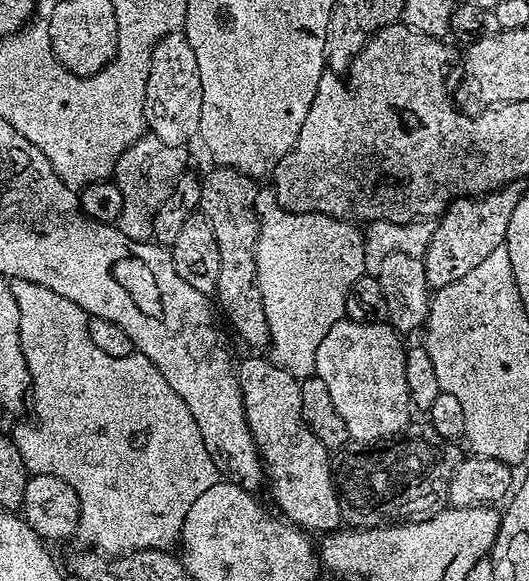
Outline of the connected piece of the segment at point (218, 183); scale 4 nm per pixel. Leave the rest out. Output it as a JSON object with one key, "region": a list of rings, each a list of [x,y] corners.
{"region":[[[222,167],[212,168],[212,173],[208,175],[208,177],[204,176],[202,178],[203,186],[201,187],[201,199],[199,200],[199,209],[205,215],[205,219],[209,219],[209,227],[213,227],[213,235],[217,239],[217,251],[219,252],[219,274],[217,275],[217,287],[215,288],[215,292],[213,294],[214,300],[217,302],[218,312],[221,314],[223,312],[223,317],[225,320],[231,324],[231,329],[236,333],[237,336],[240,337],[241,340],[244,341],[247,345],[252,345],[252,350],[259,351],[259,349],[268,344],[269,334],[267,332],[267,320],[265,319],[265,311],[263,310],[263,300],[261,299],[261,295],[259,294],[259,288],[257,287],[257,271],[255,270],[255,248],[257,247],[257,239],[259,238],[259,220],[257,219],[257,207],[255,204],[257,203],[257,195],[259,194],[259,189],[257,188],[256,178],[250,177],[249,175],[245,175],[241,171],[237,171],[236,169],[224,169]]]}

